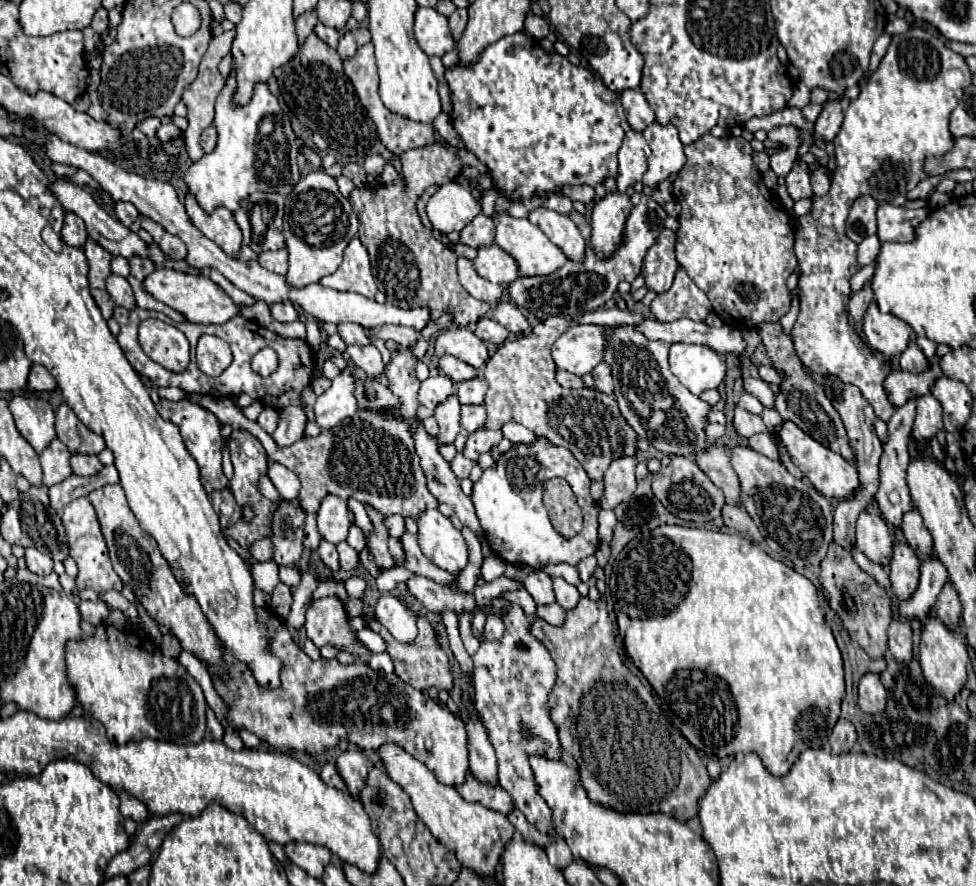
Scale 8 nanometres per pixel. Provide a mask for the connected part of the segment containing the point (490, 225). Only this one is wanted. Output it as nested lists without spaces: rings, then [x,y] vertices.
[[[483,211],[459,231],[459,243],[465,243],[469,247],[491,245],[493,237],[495,237],[495,223]]]

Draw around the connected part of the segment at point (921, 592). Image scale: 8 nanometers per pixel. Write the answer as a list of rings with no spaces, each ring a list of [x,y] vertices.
[[[937,557],[931,561],[923,561],[917,591],[907,601],[899,603],[899,613],[903,613],[903,621],[909,623],[913,619],[919,619],[919,621],[927,619],[945,581],[947,581],[947,569]]]

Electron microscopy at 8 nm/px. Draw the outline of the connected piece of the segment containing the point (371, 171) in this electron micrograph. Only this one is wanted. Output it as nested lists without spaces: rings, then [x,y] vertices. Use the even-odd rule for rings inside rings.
[[[369,155],[367,159],[365,159],[365,163],[363,163],[363,167],[365,167],[365,171],[367,171],[367,175],[381,175],[383,173],[383,167],[385,167],[385,159],[381,157],[381,155]]]

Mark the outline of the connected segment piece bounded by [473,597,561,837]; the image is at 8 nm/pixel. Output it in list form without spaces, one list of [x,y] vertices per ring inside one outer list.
[[[497,597],[491,603],[491,613],[499,615],[499,607],[507,607],[507,615],[503,615],[507,631],[497,641],[483,641],[473,655],[475,713],[483,721],[487,737],[497,753],[499,785],[513,797],[515,807],[527,817],[529,823],[533,823],[541,833],[557,837],[551,807],[543,801],[543,797],[539,797],[539,789],[535,789],[535,775],[529,765],[531,753],[561,759],[561,743],[555,723],[549,717],[547,703],[557,677],[555,661],[545,645],[529,631],[531,623],[519,605],[511,605]]]

